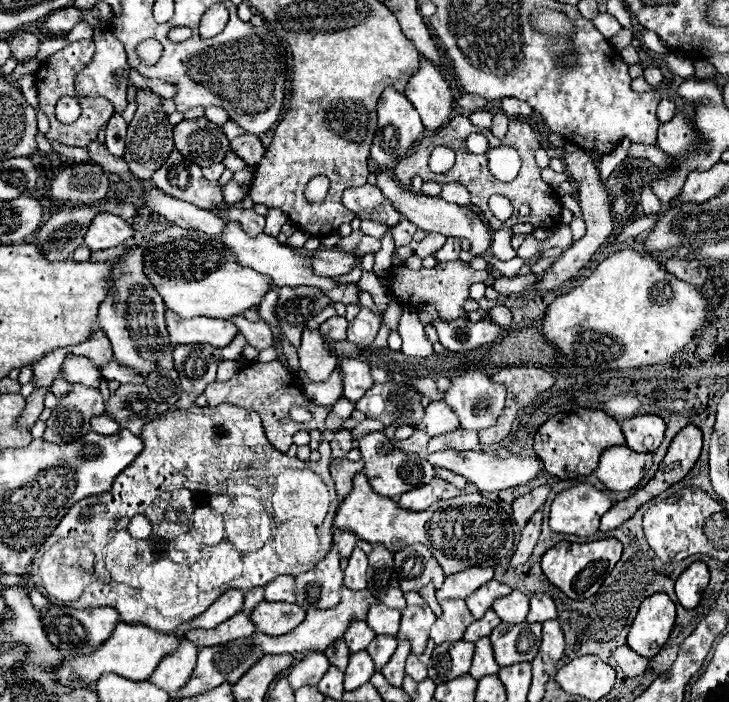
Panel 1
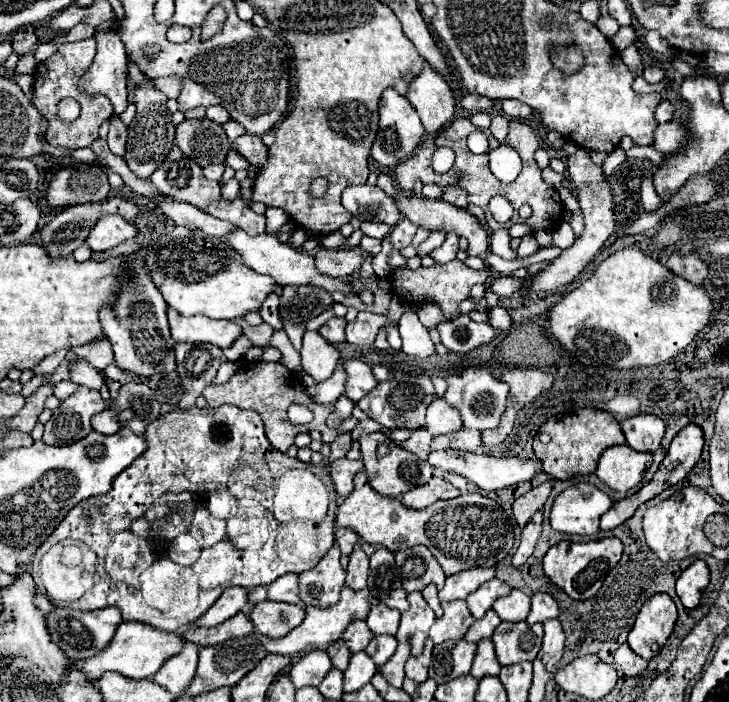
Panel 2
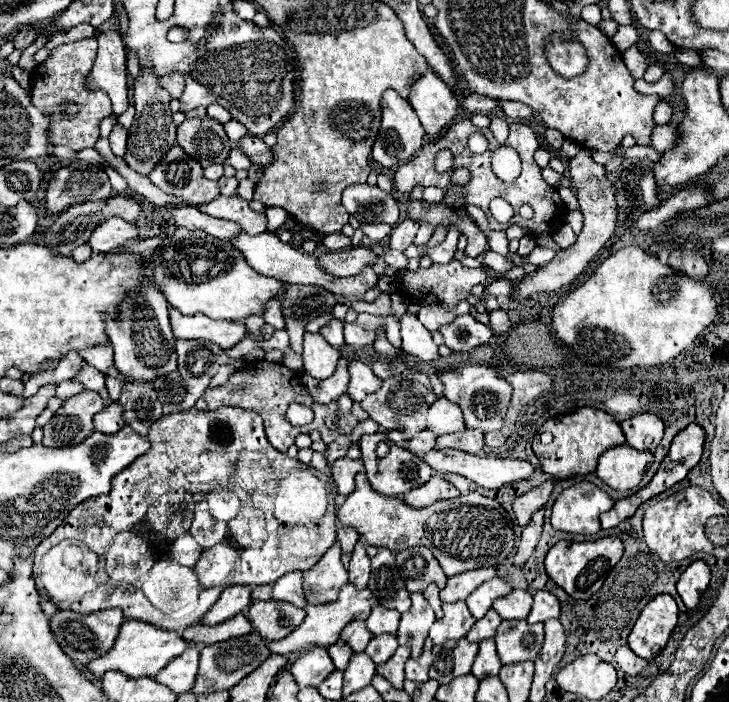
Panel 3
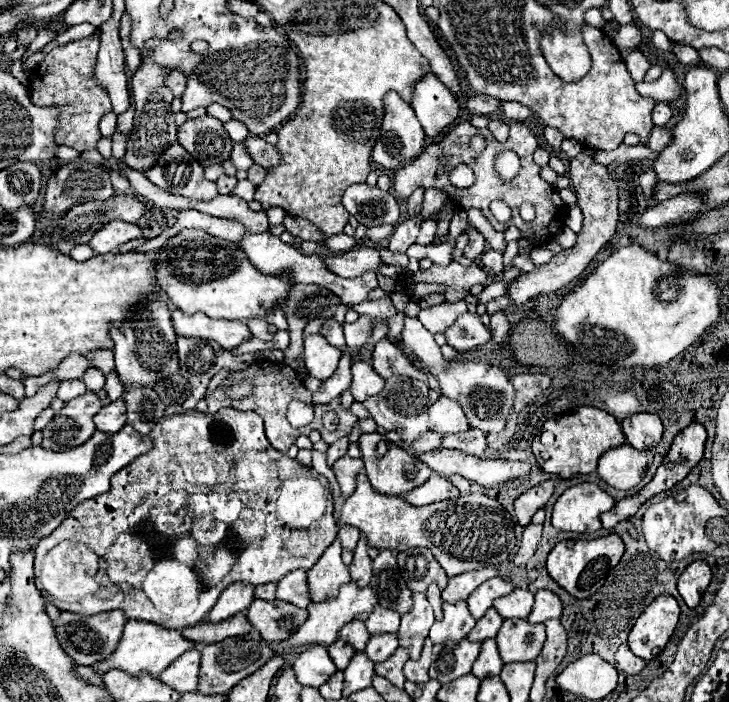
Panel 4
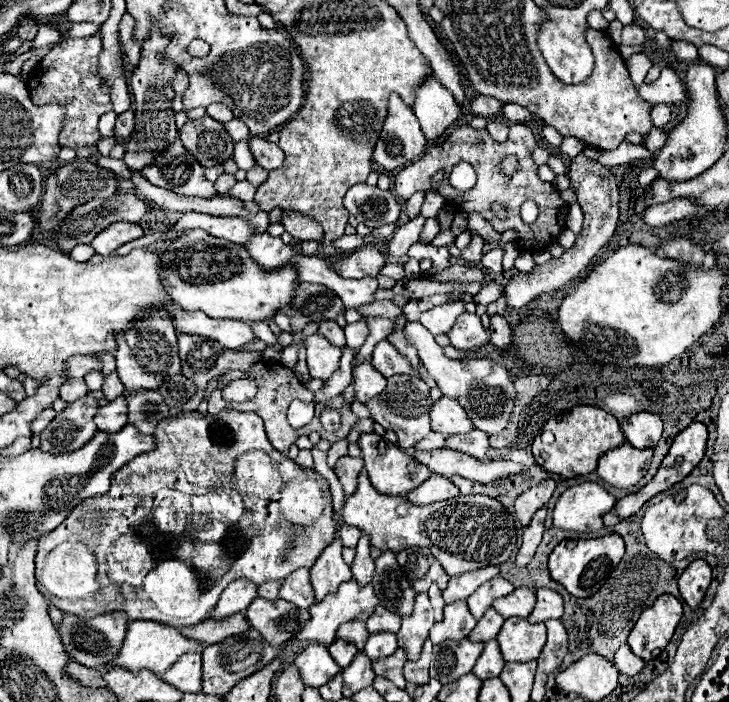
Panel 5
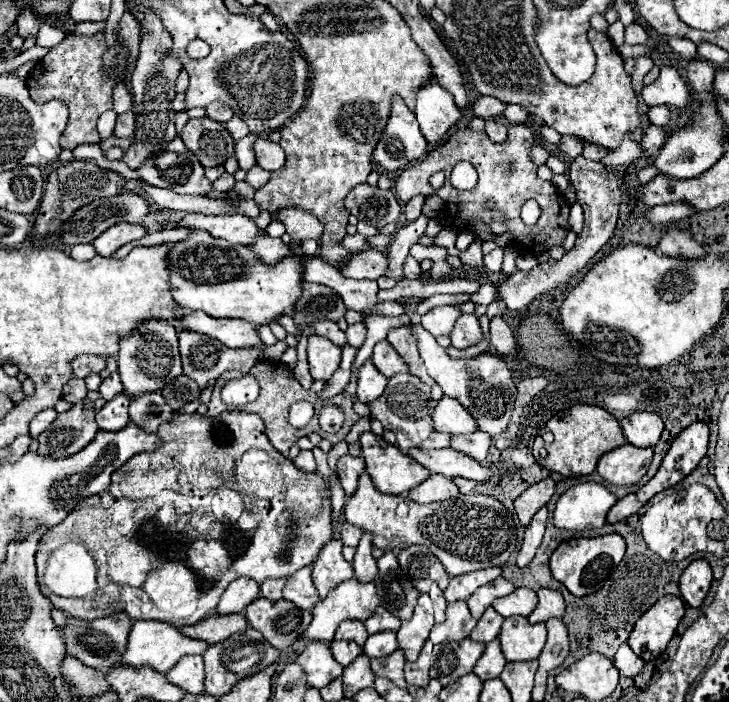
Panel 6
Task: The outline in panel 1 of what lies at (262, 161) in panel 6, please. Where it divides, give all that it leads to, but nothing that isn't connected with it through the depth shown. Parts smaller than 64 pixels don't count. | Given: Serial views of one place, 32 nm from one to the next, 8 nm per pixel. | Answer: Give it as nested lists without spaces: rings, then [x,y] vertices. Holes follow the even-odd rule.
[[[242,134],[240,138],[234,138],[230,142],[230,148],[232,152],[236,152],[248,166],[256,166],[262,158],[264,158],[264,152],[266,148],[262,146],[260,138],[258,136],[252,136],[252,134]]]

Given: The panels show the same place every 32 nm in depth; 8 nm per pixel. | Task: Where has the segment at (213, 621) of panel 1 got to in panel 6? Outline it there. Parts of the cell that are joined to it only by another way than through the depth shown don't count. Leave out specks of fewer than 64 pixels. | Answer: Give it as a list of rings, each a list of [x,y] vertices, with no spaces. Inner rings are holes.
[[[238,578],[222,594],[216,612],[218,614],[242,612],[244,606],[248,606],[256,598],[260,598],[260,584],[256,584],[252,578]]]

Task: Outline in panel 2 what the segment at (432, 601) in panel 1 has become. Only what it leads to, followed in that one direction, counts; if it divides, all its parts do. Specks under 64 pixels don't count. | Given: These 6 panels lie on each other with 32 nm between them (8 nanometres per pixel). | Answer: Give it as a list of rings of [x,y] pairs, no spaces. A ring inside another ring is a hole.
[[[430,584],[430,586],[426,586],[422,590],[422,596],[432,606],[432,610],[436,612],[436,618],[440,618],[442,616],[442,608],[440,608],[440,600],[438,600],[438,588],[434,584]]]

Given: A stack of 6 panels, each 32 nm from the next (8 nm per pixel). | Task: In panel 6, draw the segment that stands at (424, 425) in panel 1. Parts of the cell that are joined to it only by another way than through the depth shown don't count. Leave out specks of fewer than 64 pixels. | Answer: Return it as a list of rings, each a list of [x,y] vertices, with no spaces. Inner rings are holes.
[[[444,396],[434,412],[434,430],[436,432],[448,432],[448,434],[470,434],[476,432],[476,420],[464,406],[450,396]]]

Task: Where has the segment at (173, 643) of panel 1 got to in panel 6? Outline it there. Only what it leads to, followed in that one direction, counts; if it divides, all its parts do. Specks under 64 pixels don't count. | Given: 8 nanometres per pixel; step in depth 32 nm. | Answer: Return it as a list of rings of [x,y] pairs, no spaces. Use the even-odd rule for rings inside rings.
[[[138,620],[138,622],[134,622],[134,626],[130,630],[128,648],[122,656],[122,660],[124,660],[124,664],[128,664],[132,668],[150,666],[150,668],[166,674],[182,656],[204,656],[208,646],[210,646],[208,642],[192,640],[192,638],[180,634],[180,630],[172,624],[158,622],[158,620]]]

